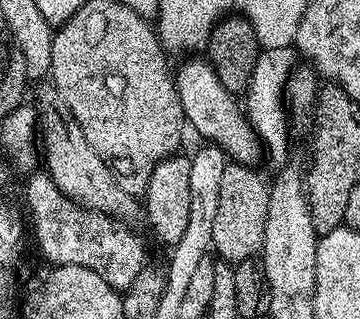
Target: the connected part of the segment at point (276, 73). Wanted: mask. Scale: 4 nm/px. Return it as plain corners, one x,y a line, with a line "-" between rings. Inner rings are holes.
293,46
281,47
280,49
261,48
256,57
256,69
252,69
250,83
244,92
246,118
254,127
254,132
258,135
258,141
262,144
265,154
271,155
278,162
278,165
287,162
286,150
290,147
290,139
286,136
290,127
286,124
288,108
284,102
284,92
290,72
294,70
295,66
296,51

